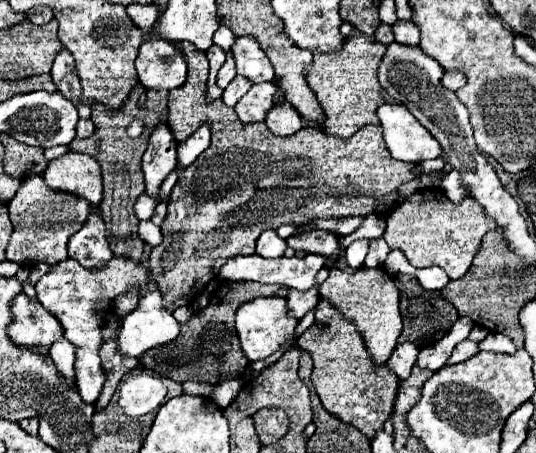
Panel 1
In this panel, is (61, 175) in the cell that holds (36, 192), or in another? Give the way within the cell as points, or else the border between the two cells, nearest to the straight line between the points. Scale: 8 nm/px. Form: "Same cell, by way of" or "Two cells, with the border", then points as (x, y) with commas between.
Two cells, with the border (42, 175), (46, 187), (52, 188), (54, 191), (64, 192), (66, 195), (77, 196), (78, 199), (85, 199), (86, 203), (89, 203), (93, 210)

